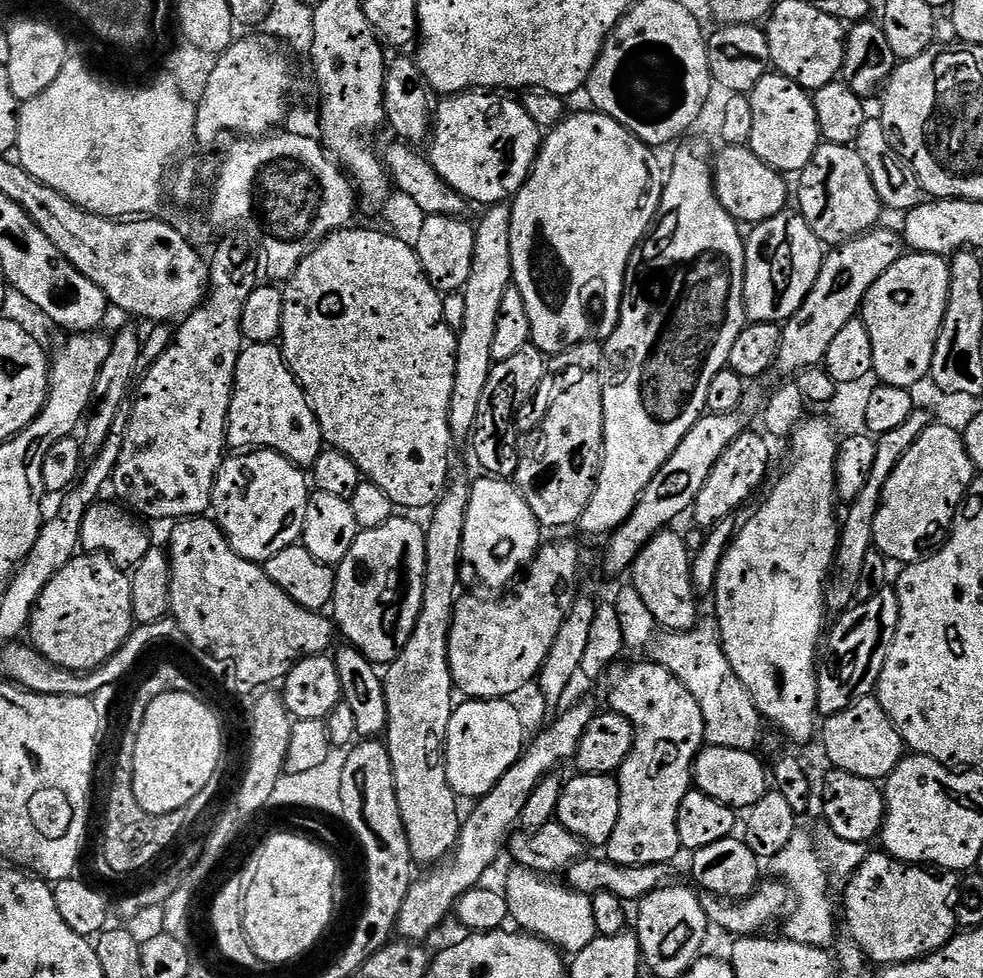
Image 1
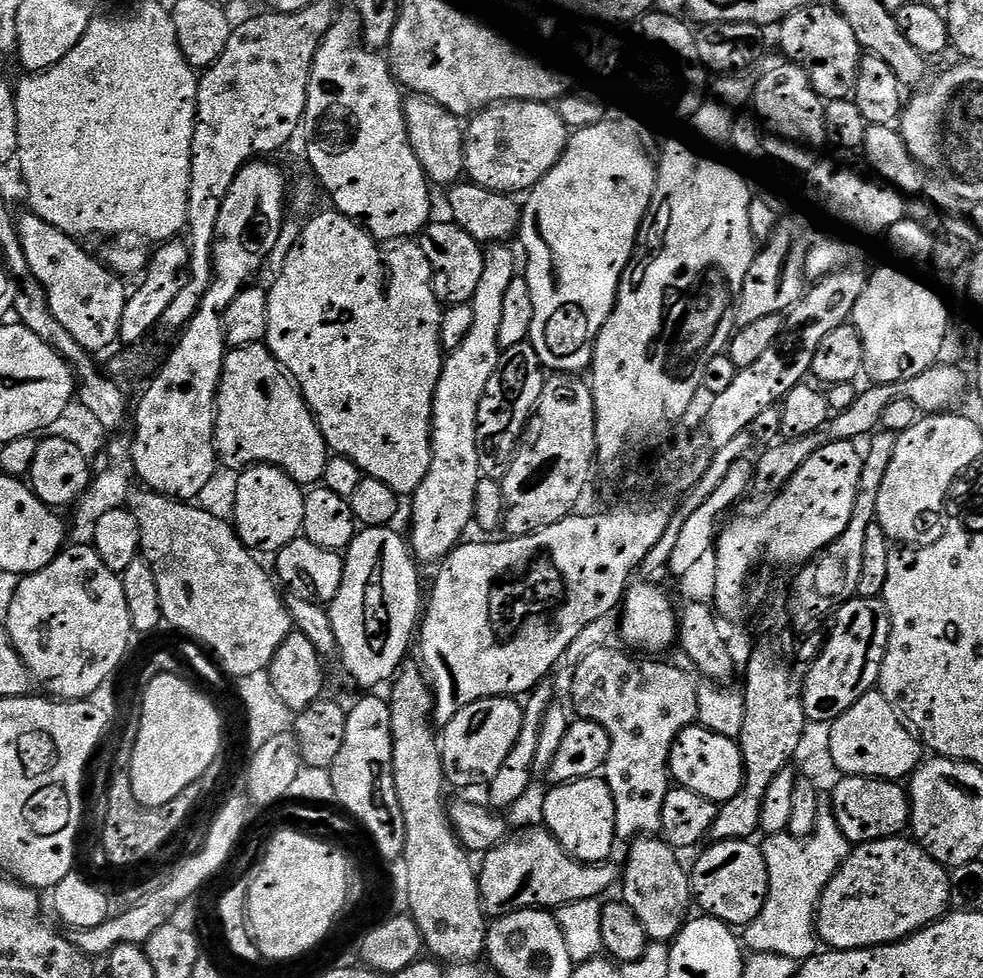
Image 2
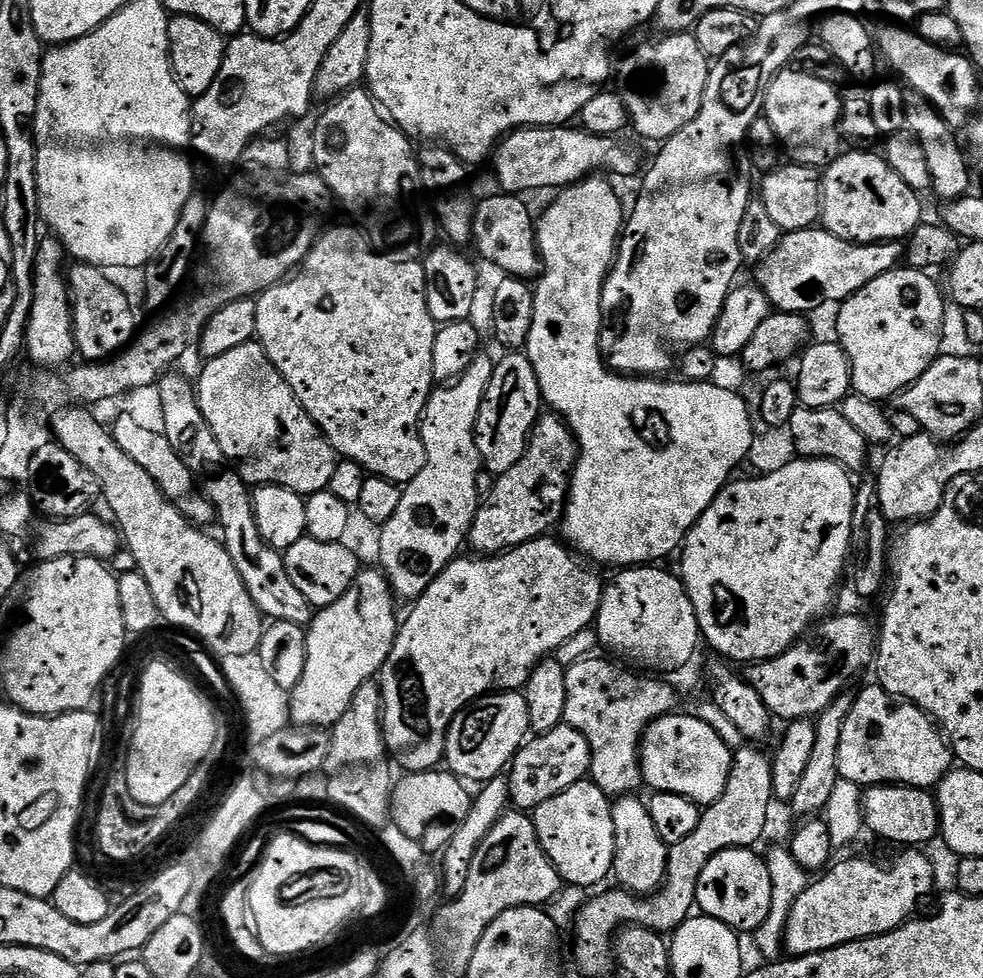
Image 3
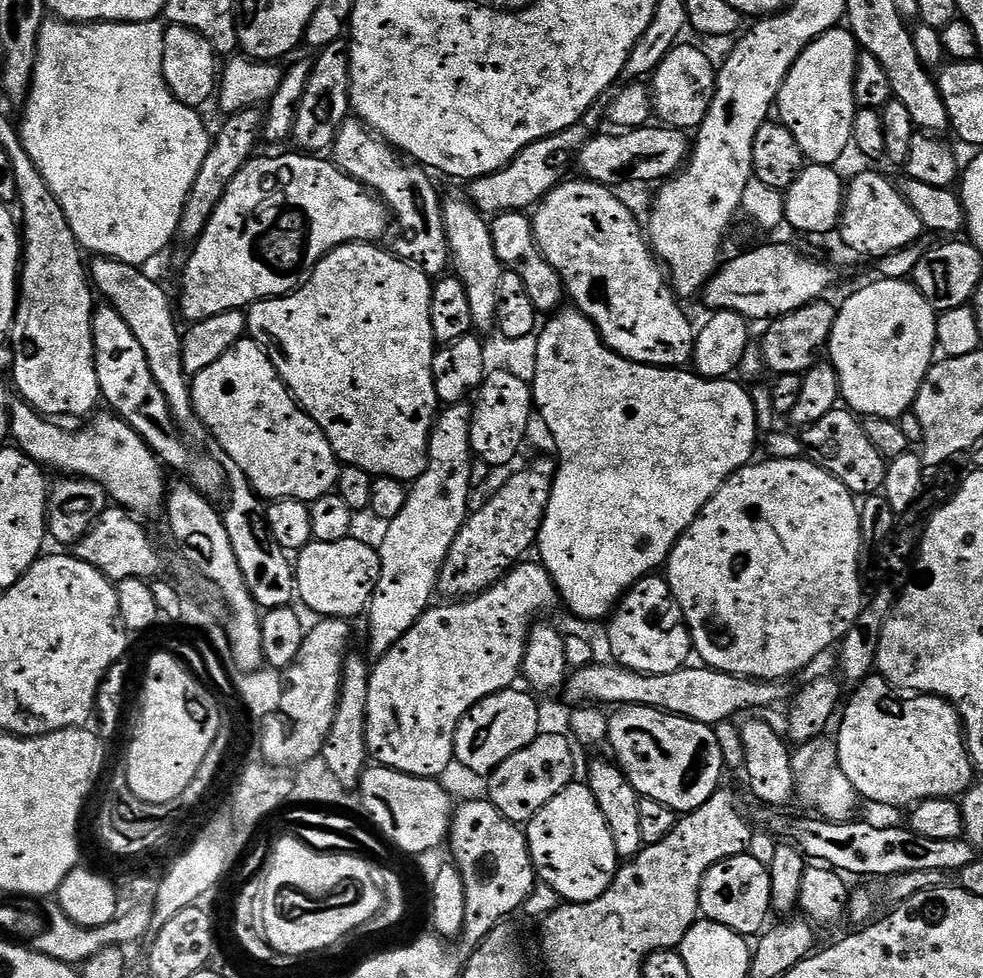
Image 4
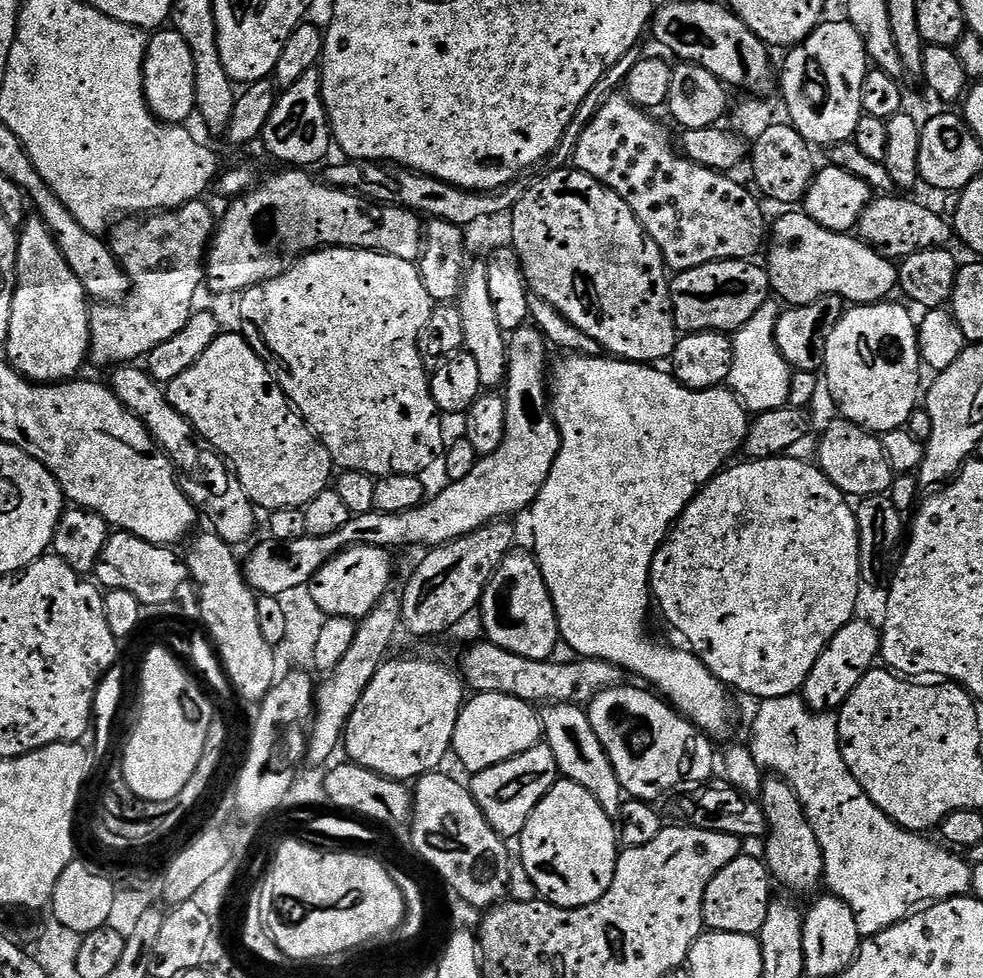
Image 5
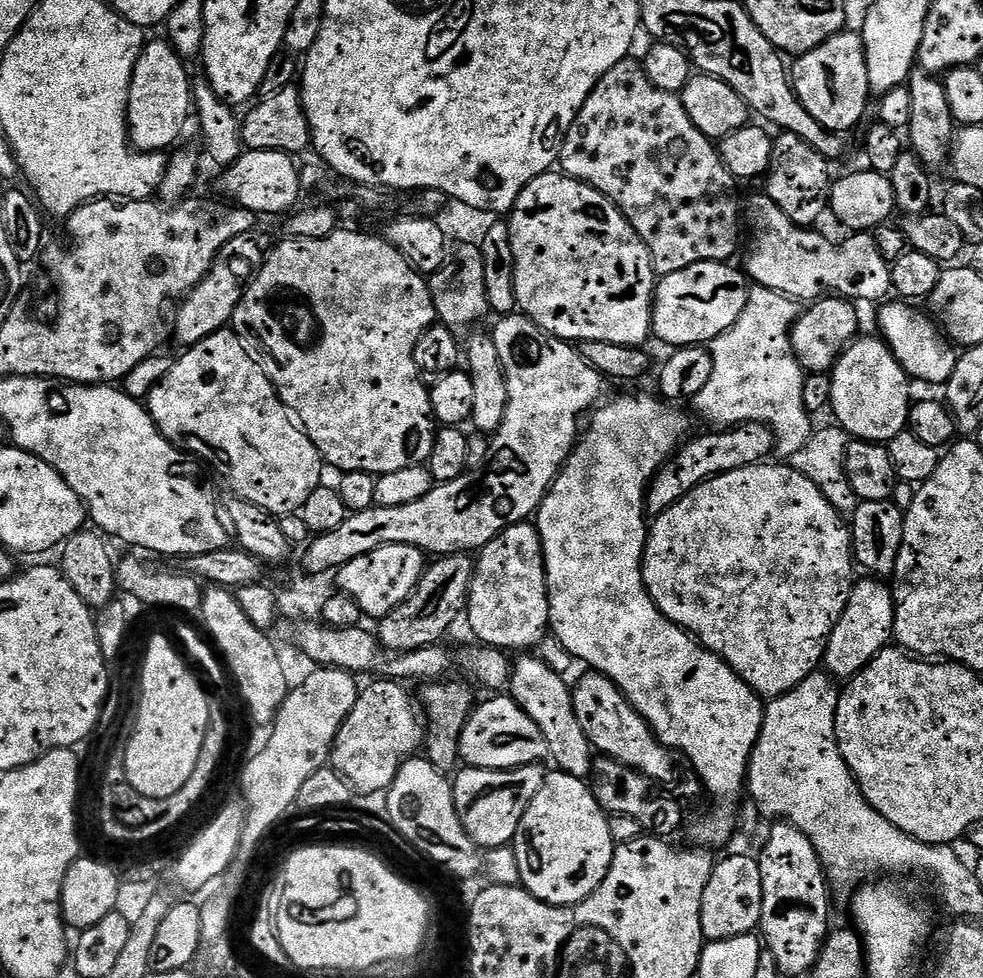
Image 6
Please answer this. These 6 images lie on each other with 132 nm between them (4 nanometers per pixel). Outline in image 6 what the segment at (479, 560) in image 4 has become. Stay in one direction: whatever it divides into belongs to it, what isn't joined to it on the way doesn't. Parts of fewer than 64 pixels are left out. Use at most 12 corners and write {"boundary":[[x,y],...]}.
{"boundary":[[471,555],[441,556],[379,621],[380,647],[440,644],[461,619]]}

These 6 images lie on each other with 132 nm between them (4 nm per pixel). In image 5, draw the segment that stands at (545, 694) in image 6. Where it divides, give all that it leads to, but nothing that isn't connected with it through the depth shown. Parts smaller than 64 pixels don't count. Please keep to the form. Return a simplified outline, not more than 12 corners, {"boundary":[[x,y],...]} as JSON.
{"boundary":[[547,705],[542,736],[561,777],[619,817],[626,793],[587,711]]}

